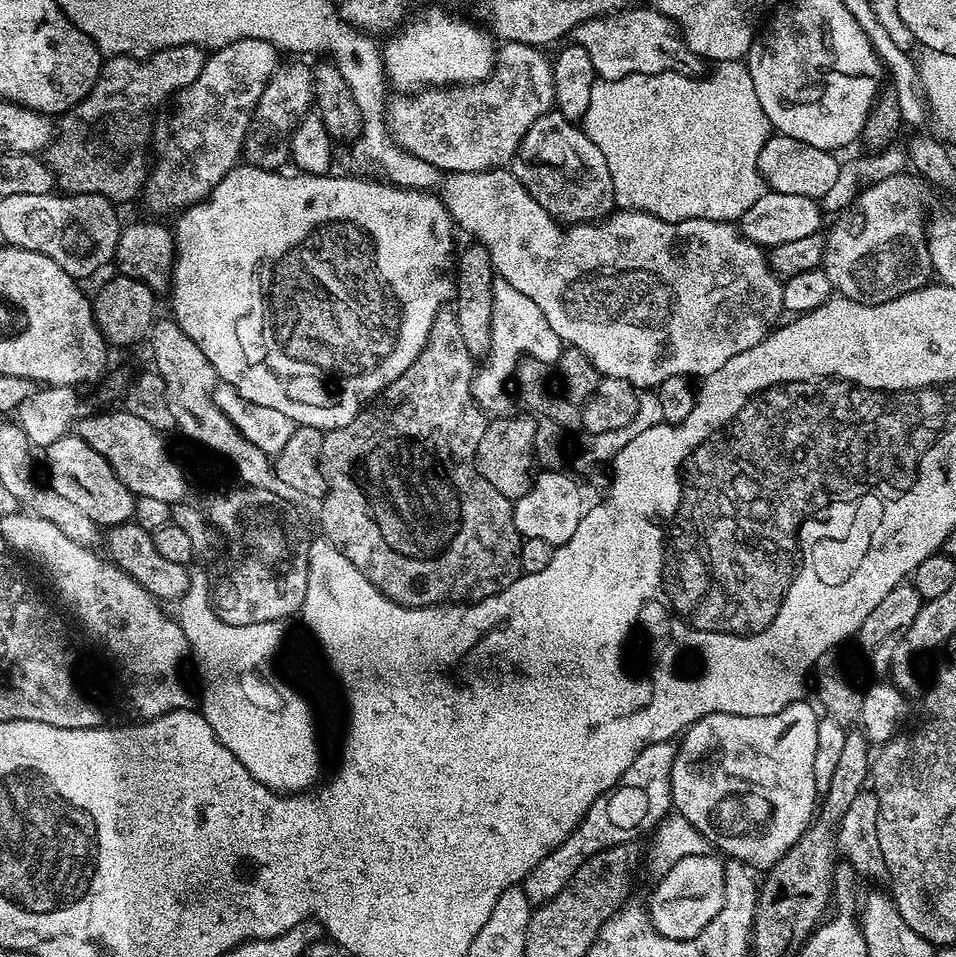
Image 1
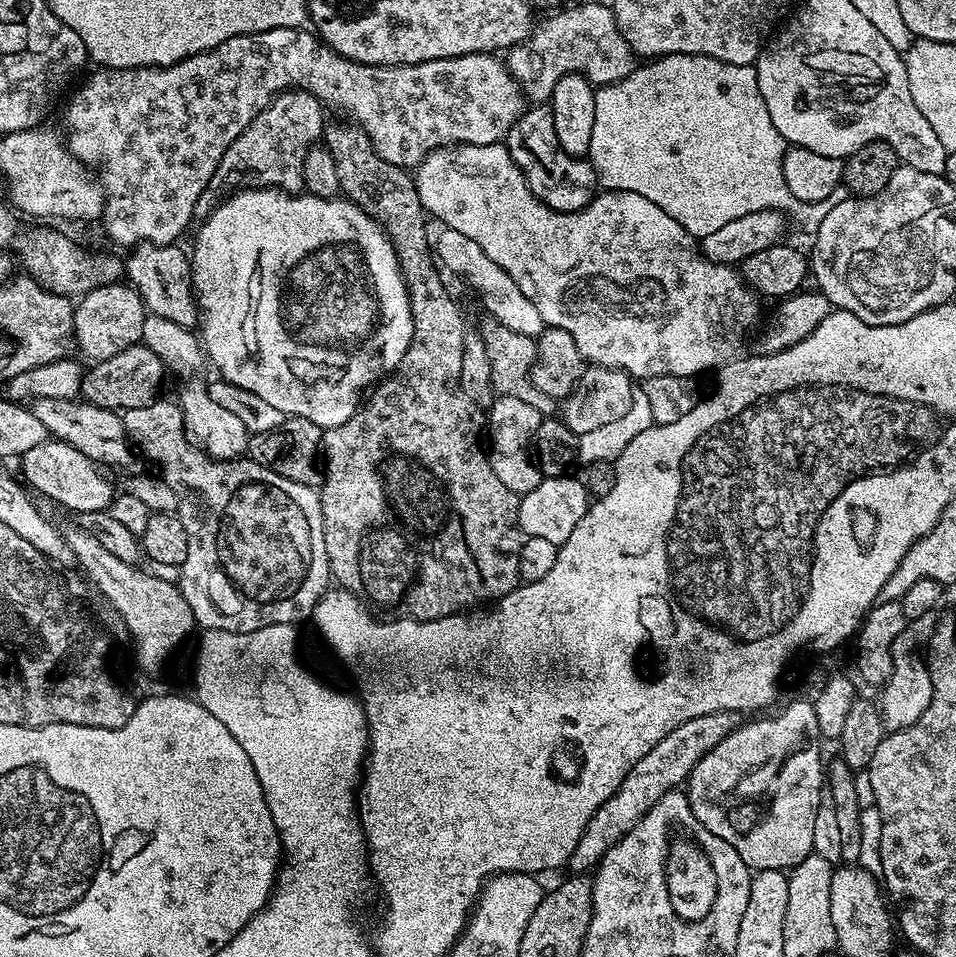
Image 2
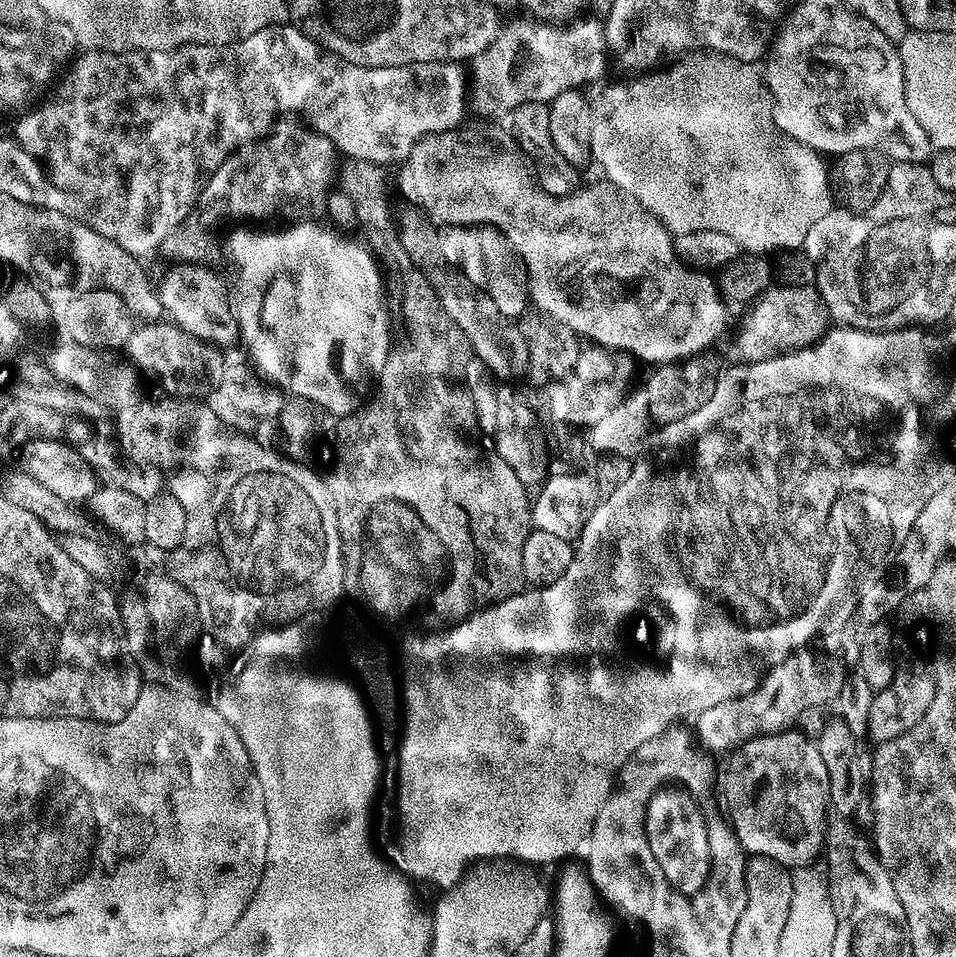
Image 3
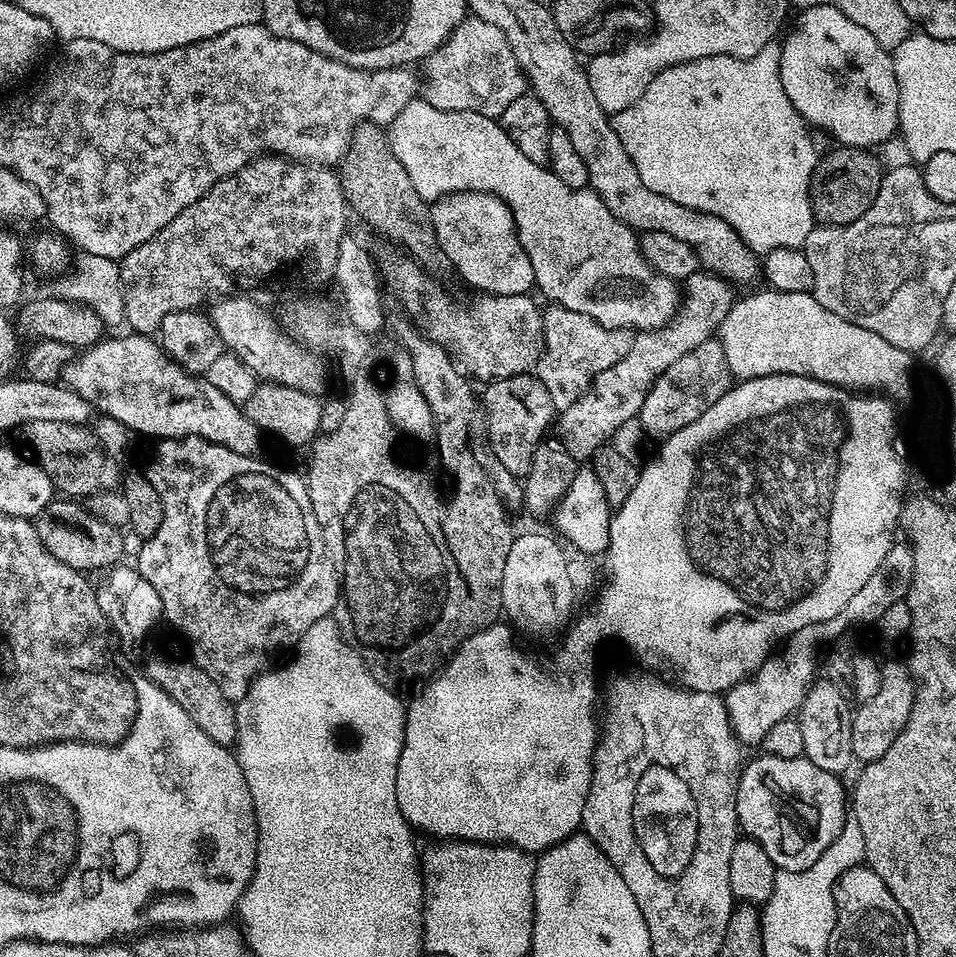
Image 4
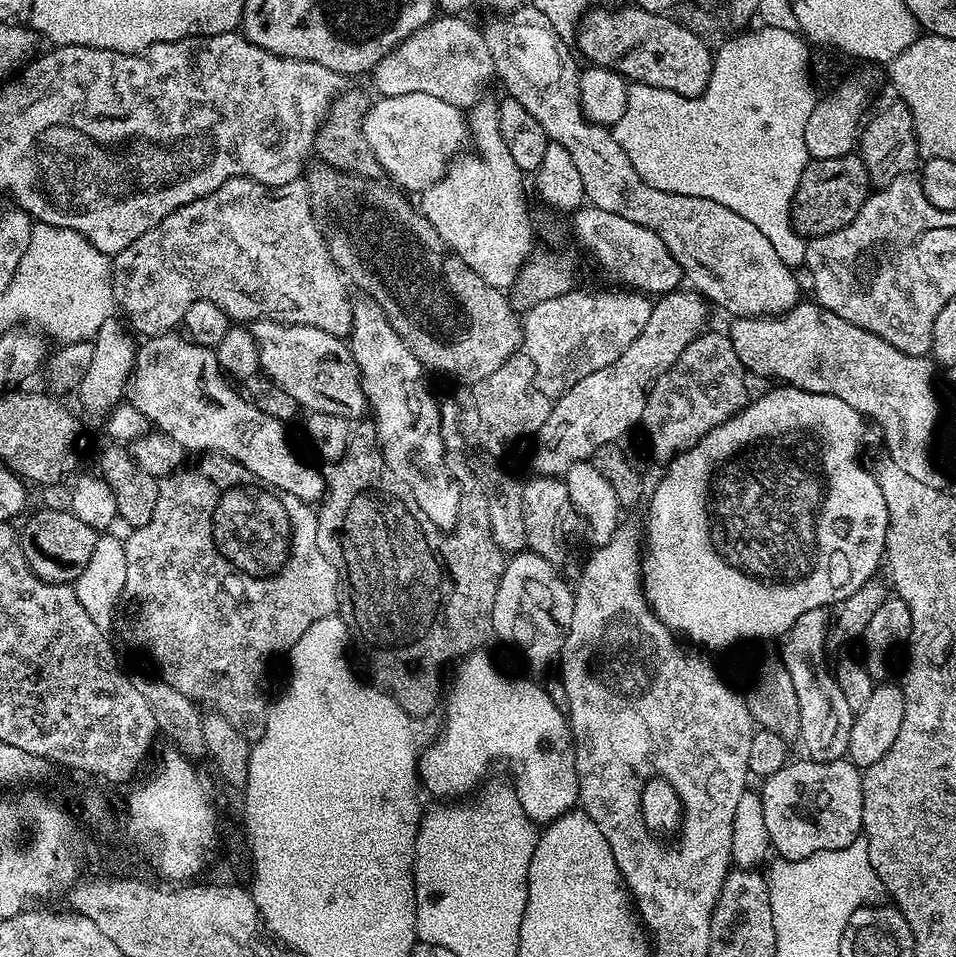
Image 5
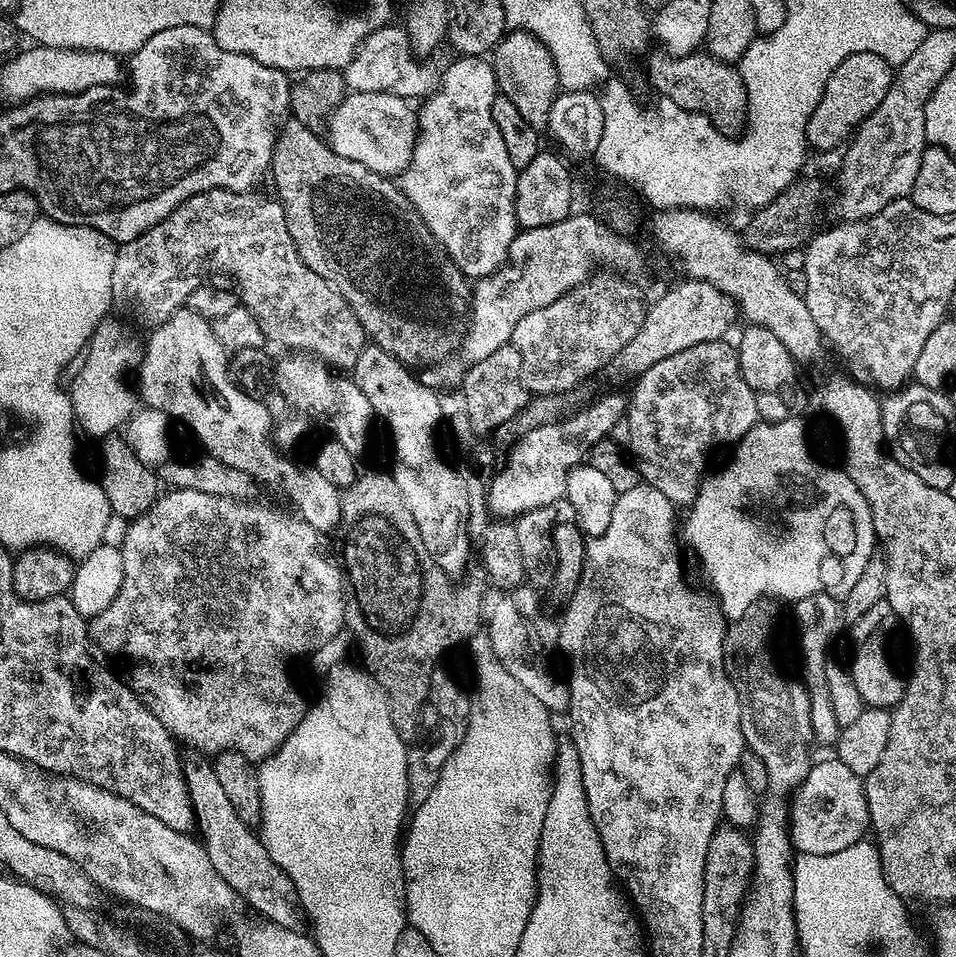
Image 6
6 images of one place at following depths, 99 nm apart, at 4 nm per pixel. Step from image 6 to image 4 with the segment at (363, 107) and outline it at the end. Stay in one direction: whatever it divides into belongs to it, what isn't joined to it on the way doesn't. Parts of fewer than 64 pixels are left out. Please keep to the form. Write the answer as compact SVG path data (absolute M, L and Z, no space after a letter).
M417 98L406 106L406 110L402 110L402 114L398 114L398 118L394 118L394 122L387 129L386 135L388 145L392 147L394 152L394 158L398 158L398 162L402 162L406 174L410 174L410 182L414 182L414 190L418 190L418 194L423 200L435 202L457 192L485 192L491 196L496 196L511 210L512 217L516 223L516 233L522 242L526 258L530 260L530 266L534 272L535 287L538 292L540 288L541 294L548 299L548 302L566 310L574 310L578 314L586 314L590 318L594 318L594 322L598 322L607 328L622 328L625 330L660 328L676 315L682 303L681 289L678 287L677 281L658 274L658 270L654 270L649 266L644 257L641 237L636 229L629 226L629 224L623 224L618 218L614 218L614 214L610 214L610 210L606 210L606 202L602 202L602 198L598 198L598 194L593 192L591 187L571 189L570 186L566 186L566 183L562 182L562 179L552 172L550 167L530 162L530 158L526 158L526 154L522 154L522 150L518 150L518 146L514 146L514 142L506 134L506 130L500 124L499 119L483 116L480 112L438 110L433 104L429 104L427 100Z

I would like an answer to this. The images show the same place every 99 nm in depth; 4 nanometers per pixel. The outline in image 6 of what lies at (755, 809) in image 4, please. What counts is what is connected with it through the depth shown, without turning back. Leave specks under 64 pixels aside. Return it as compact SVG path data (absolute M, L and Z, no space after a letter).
M829 758L813 763L800 783L799 788L790 797L790 811L788 814L788 834L792 838L793 849L797 853L806 854L838 854L838 850L846 850L860 840L865 839L869 831L868 803L864 797L864 781L854 774L840 760Z

